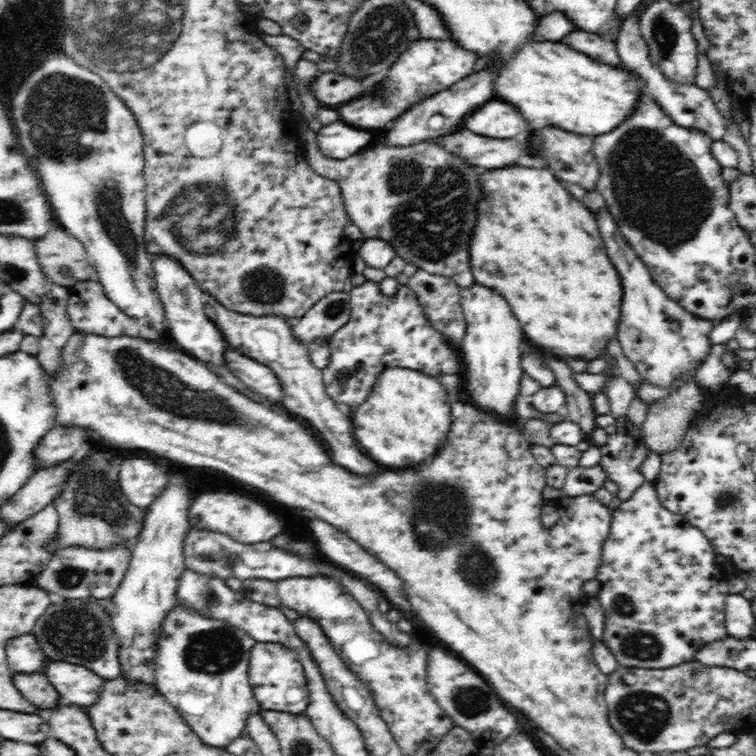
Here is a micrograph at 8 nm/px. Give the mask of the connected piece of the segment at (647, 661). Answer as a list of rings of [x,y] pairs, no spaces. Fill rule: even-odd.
[[[645,481],[630,499],[622,501],[616,509],[612,509],[610,532],[602,547],[601,563],[597,572],[596,579],[599,582],[599,592],[596,596],[605,613],[601,641],[612,651],[620,666],[626,668],[633,666],[634,668],[644,669],[666,669],[678,666],[692,661],[698,650],[705,644],[728,637],[724,626],[725,598],[729,595],[728,580],[722,576],[722,565],[719,564],[716,556],[718,556],[718,553],[714,550],[709,538],[706,538],[706,535],[697,526],[692,526],[685,517],[662,506],[652,482]]]

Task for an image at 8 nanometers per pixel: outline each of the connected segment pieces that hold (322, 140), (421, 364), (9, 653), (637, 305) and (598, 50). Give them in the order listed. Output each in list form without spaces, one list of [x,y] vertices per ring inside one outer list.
[[[342,122],[324,126],[316,136],[322,154],[334,160],[344,160],[354,156],[372,142],[372,136],[368,132],[354,130]]]
[[[366,280],[349,295],[351,318],[330,340],[330,362],[323,369],[323,384],[334,402],[352,410],[368,398],[378,376],[392,367],[419,370],[430,376],[463,373],[461,352],[431,326],[410,286],[400,285],[398,292],[388,297],[380,293],[378,282]]]
[[[32,633],[11,638],[5,653],[11,674],[42,672],[49,661]]]
[[[606,207],[594,213],[594,216],[598,220],[602,240],[606,242],[606,252],[612,258],[612,264],[616,266],[624,288],[622,316],[616,338],[626,359],[633,364],[641,380],[668,388],[674,380],[678,380],[680,374],[700,367],[710,355],[713,346],[710,343],[710,330],[714,325],[712,321],[688,312],[656,285],[647,266],[622,237],[618,224],[614,222],[614,216],[610,215]]]
[[[572,30],[562,40],[558,41],[566,43],[566,45],[579,53],[587,54],[594,60],[610,66],[622,66],[625,68],[620,55],[617,53],[614,40],[584,30]]]

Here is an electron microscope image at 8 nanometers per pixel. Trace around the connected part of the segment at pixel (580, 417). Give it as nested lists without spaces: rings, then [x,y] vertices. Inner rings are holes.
[[[539,349],[537,352],[543,356],[541,360],[555,374],[555,384],[565,394],[566,419],[575,422],[591,441],[592,432],[598,427],[595,423],[598,414],[594,411],[593,396],[578,386],[573,370],[564,361]]]

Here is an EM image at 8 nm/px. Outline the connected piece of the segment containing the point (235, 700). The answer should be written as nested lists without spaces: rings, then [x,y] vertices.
[[[177,604],[161,622],[155,643],[155,686],[168,703],[177,708],[190,729],[202,742],[221,749],[240,737],[247,721],[260,710],[249,681],[250,649],[257,642],[243,630],[223,620],[208,618]]]

